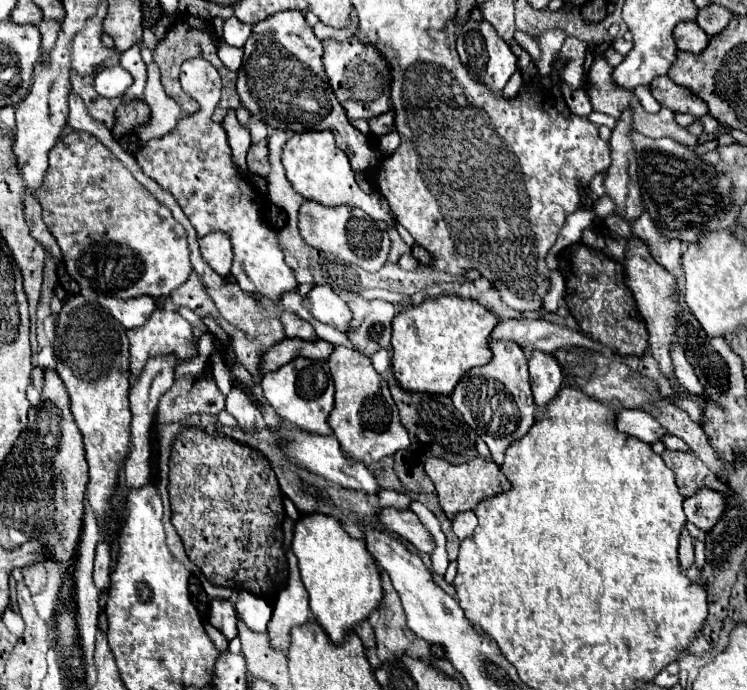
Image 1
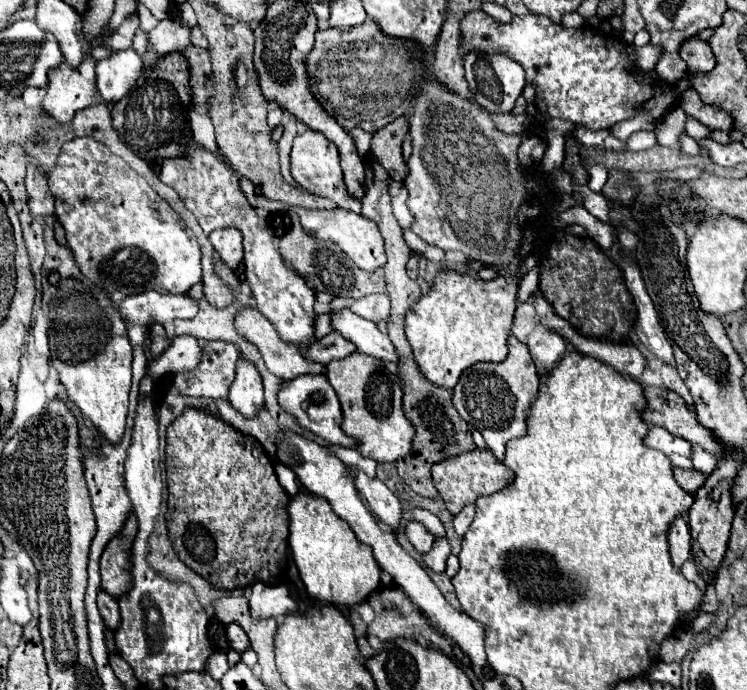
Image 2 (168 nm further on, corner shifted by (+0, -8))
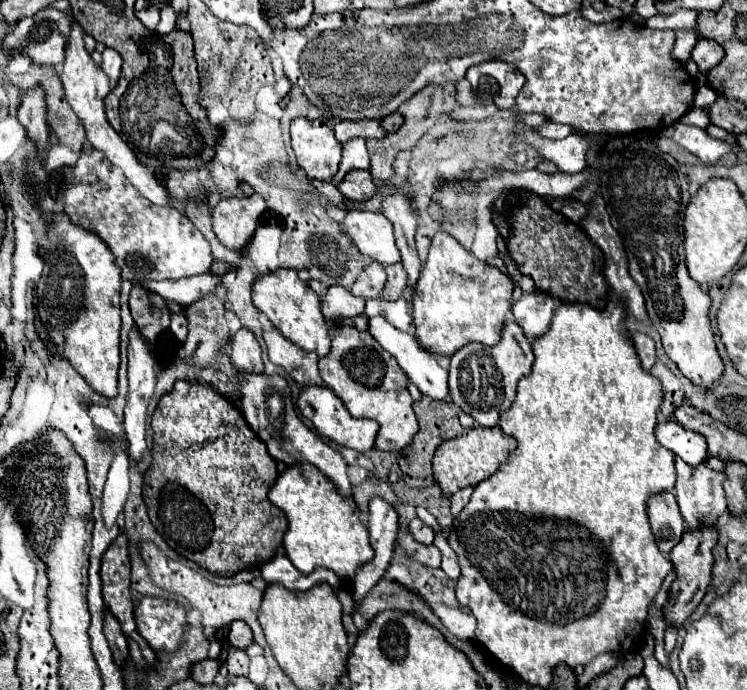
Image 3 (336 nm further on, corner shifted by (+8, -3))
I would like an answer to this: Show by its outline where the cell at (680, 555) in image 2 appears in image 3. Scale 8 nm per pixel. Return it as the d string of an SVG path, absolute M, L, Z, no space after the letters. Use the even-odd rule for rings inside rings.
M672 493L654 495L648 501L648 517L650 517L652 533L658 541L658 549L662 553L670 553L672 547L682 539L682 533L686 531L684 517L676 507L674 495Z

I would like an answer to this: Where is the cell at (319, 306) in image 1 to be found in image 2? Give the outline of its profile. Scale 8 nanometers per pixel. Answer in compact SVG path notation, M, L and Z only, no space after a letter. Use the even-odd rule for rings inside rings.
M346 308L346 310L334 312L332 326L346 340L354 342L358 352L398 364L398 352L390 340L390 336L380 332L378 326L372 324L370 320L364 320Z

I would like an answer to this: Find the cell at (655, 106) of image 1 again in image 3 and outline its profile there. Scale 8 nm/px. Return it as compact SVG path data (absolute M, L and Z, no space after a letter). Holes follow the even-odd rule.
M547 121L540 127L537 127L537 130L541 136L552 140L562 139L569 134L574 135L574 127L554 123L552 121Z

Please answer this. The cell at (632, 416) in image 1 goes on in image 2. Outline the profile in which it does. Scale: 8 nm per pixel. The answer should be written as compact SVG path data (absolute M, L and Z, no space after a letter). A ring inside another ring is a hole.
M652 426L652 430L646 436L646 444L650 448L664 452L664 454L680 454L680 456L686 456L686 458L692 456L692 444L684 438L672 436L666 428Z

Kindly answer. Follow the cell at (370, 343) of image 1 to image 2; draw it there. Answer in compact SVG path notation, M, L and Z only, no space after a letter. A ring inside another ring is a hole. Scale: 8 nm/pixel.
M368 294L368 296L360 298L356 304L352 304L350 310L372 322L388 320L390 300L388 300L388 294Z

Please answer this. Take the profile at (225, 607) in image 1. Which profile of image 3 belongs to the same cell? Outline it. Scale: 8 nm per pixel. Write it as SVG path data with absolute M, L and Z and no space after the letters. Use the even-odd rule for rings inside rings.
M232 621L230 623L230 645L236 649L246 649L252 643L252 631L244 621Z

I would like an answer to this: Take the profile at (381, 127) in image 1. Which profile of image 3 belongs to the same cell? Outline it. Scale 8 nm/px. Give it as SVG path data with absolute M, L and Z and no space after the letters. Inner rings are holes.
M392 113L392 115L388 115L388 117L384 117L384 119L380 121L380 127L382 127L386 133L392 133L392 131L398 131L398 129L400 129L402 121L404 121L404 117L402 117L400 113Z

